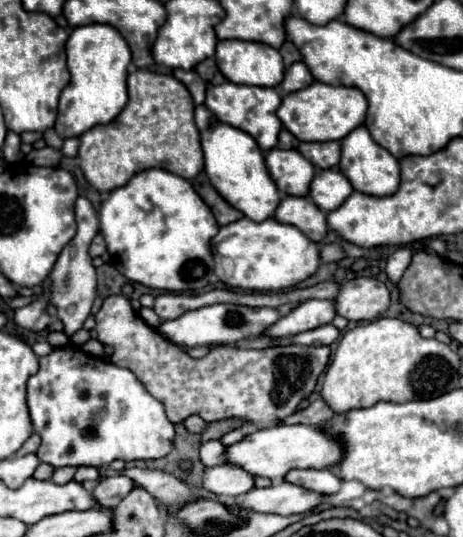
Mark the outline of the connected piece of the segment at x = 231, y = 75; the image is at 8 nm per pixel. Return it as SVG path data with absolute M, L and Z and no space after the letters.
M219 41L217 43L217 53L215 61L219 71L225 75L227 81L231 83L241 83L241 85L261 85L261 87L277 87L281 79L285 77L285 65L277 49L255 43L255 41Z

